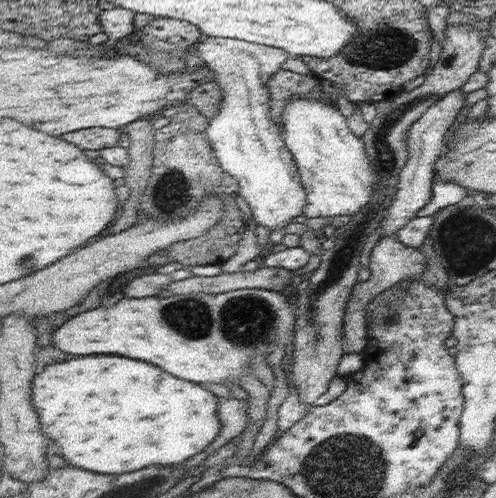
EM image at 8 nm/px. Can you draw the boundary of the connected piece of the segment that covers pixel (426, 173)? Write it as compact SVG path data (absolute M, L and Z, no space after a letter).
M456 89L443 96L436 104L433 104L420 118L415 126L409 132L409 144L411 148L411 159L406 170L402 173L399 182L399 193L394 206L389 209L390 214L383 222L384 230L381 238L386 235L397 234L397 232L406 226L428 202L432 194L432 185L434 180L434 162L444 146L444 138L452 122L456 120L458 112L464 107L464 101L467 94L462 89Z

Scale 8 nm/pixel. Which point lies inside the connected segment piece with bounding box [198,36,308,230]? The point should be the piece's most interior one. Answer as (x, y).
(250, 144)

